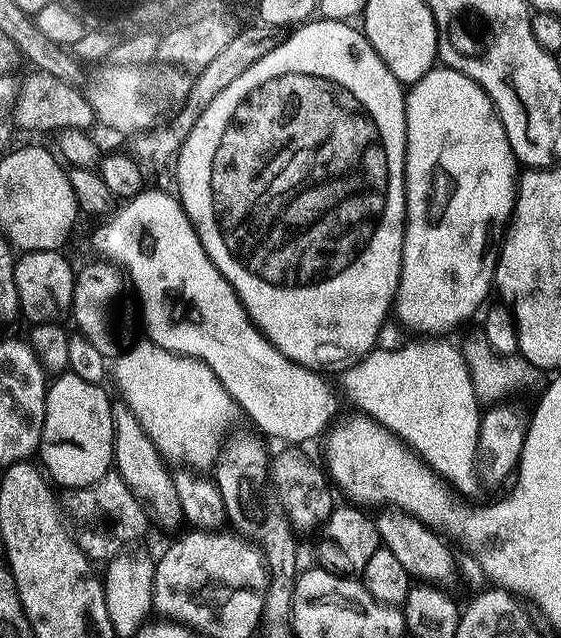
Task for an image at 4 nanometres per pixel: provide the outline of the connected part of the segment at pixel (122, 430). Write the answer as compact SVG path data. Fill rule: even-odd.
M123 402L112 403L112 426L114 427L114 462L113 467L118 477L132 490L137 500L148 506L149 515L155 525L162 528L181 529L184 524L183 515L176 494L176 486L173 485L171 469L166 469L167 463L158 447L148 438L144 426L132 414L132 410Z

